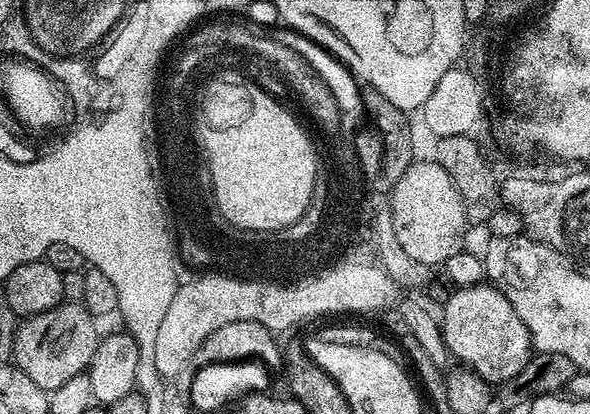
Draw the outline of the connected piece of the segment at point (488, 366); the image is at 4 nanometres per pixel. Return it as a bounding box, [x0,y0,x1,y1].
[440,285,534,385]

